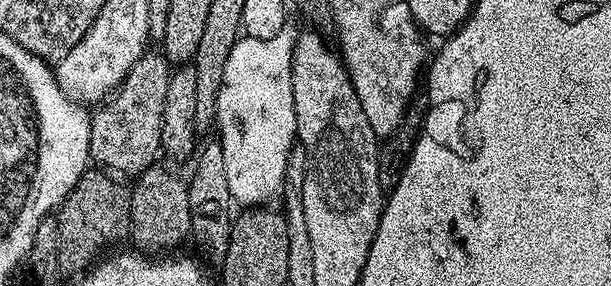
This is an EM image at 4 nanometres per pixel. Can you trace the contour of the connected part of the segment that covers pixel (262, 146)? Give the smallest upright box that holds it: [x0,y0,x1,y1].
[215,26,298,208]

